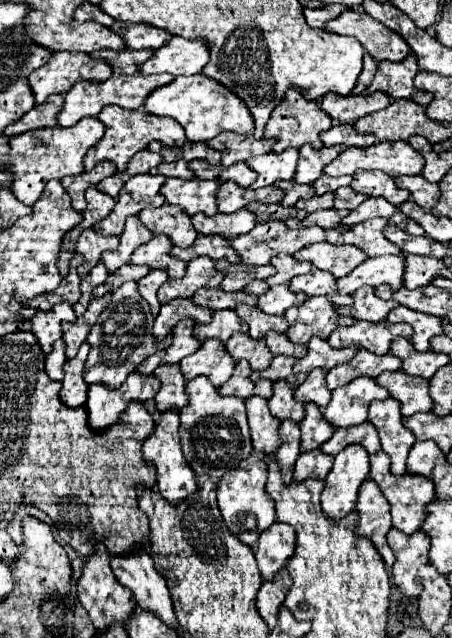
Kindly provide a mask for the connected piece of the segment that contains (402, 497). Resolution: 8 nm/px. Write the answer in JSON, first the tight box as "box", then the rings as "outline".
{"box":[369,451,435,533],"outline":[[[379,451],[379,453],[371,455],[369,477],[373,477],[373,481],[377,481],[383,495],[391,503],[393,527],[401,529],[403,533],[415,533],[421,527],[421,521],[425,521],[425,505],[429,505],[429,501],[435,499],[433,497],[433,481],[429,481],[427,477],[411,477],[409,473],[393,475],[391,473],[391,461],[389,461],[389,455],[385,451]]]}

